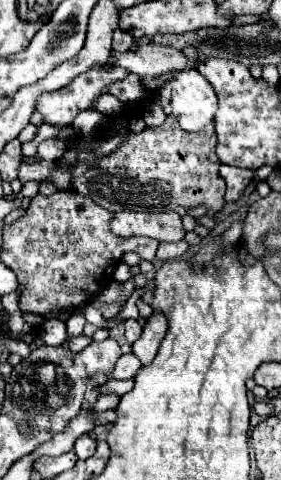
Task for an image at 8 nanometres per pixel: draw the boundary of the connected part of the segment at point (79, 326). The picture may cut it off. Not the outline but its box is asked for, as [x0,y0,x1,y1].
[64,311,84,343]

